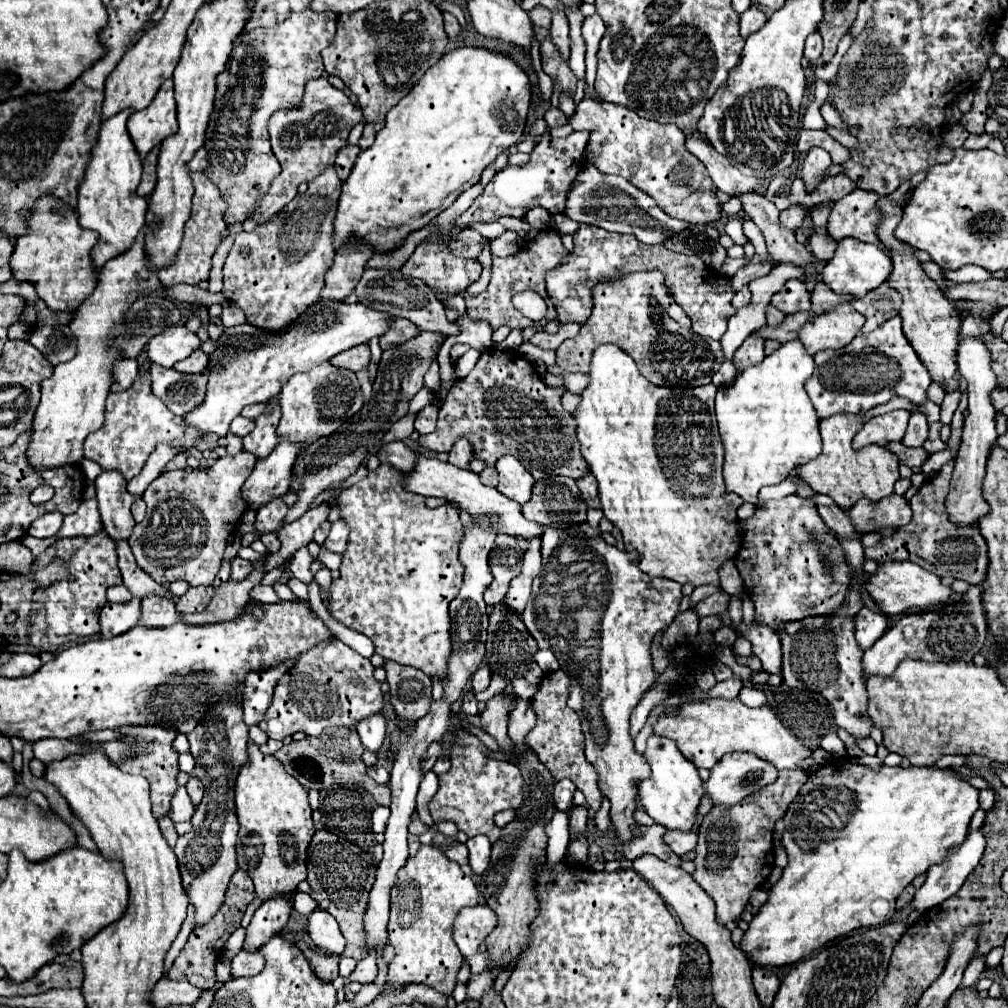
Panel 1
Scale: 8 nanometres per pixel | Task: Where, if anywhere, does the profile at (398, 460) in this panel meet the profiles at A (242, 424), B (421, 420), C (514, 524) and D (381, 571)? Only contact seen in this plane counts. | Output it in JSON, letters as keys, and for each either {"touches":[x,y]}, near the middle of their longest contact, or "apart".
{"A":"apart","B":"apart","C":{"touches":[414,465]},"D":{"touches":[393,466]}}

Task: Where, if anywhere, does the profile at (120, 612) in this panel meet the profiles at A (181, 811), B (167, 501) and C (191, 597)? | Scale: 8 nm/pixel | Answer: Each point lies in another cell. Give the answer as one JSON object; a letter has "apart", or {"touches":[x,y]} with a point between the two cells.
{"A":"apart","B":"apart","C":"apart"}

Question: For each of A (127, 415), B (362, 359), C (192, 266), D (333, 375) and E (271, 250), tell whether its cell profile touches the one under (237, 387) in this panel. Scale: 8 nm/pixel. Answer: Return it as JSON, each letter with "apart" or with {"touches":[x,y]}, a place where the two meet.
{"A":{"touches":[192,426]},"B":{"touches":[348,349]},"C":"apart","D":{"touches":[300,372]},"E":{"touches":[287,328]}}

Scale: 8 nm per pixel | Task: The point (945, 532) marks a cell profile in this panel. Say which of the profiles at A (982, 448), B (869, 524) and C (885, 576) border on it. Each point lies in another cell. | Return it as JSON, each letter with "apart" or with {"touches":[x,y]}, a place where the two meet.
{"A":{"touches":[945,500]},"B":{"touches":[911,516]},"C":{"touches":[914,563]}}

